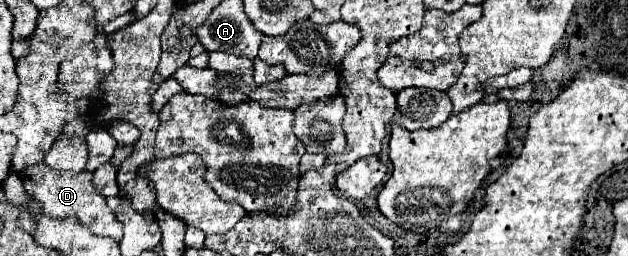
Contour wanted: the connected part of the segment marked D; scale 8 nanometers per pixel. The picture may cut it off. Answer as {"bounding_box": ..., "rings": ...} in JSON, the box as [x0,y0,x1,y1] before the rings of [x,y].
{"bounding_box":[19,162,123,240],"rings":[[[39,162],[35,166],[29,166],[25,168],[19,178],[23,180],[23,186],[25,186],[25,192],[29,196],[33,196],[39,204],[41,204],[41,210],[55,218],[55,220],[75,220],[75,222],[81,222],[83,226],[87,226],[93,234],[97,236],[109,236],[113,240],[121,240],[123,236],[123,228],[121,228],[121,222],[113,216],[113,212],[109,210],[107,202],[105,202],[105,196],[101,196],[93,184],[91,184],[91,174],[89,170],[83,170],[83,172],[61,172],[61,170],[53,170],[49,168],[45,162]]]}

